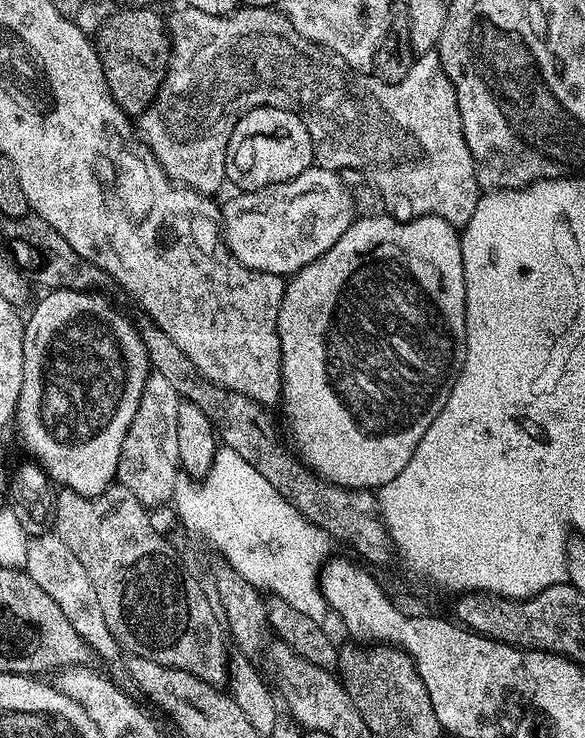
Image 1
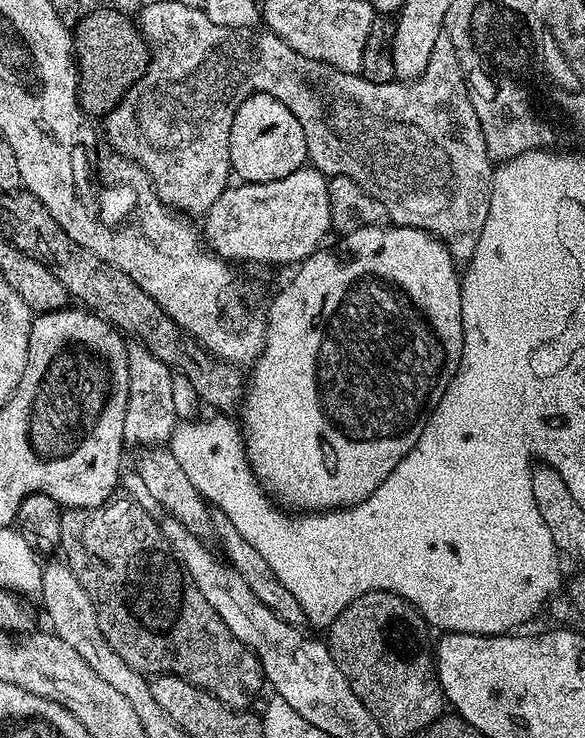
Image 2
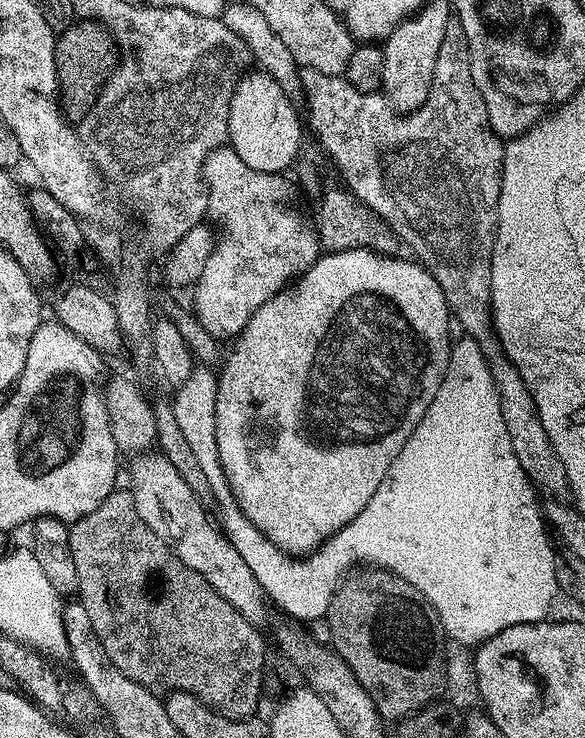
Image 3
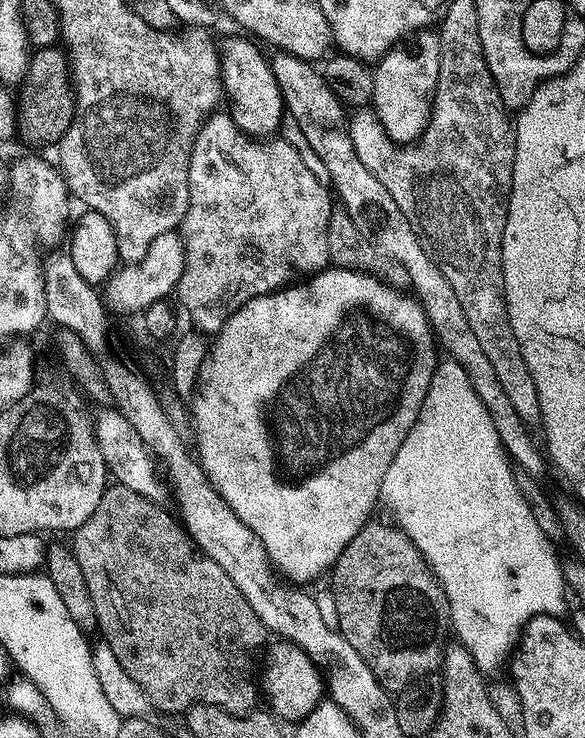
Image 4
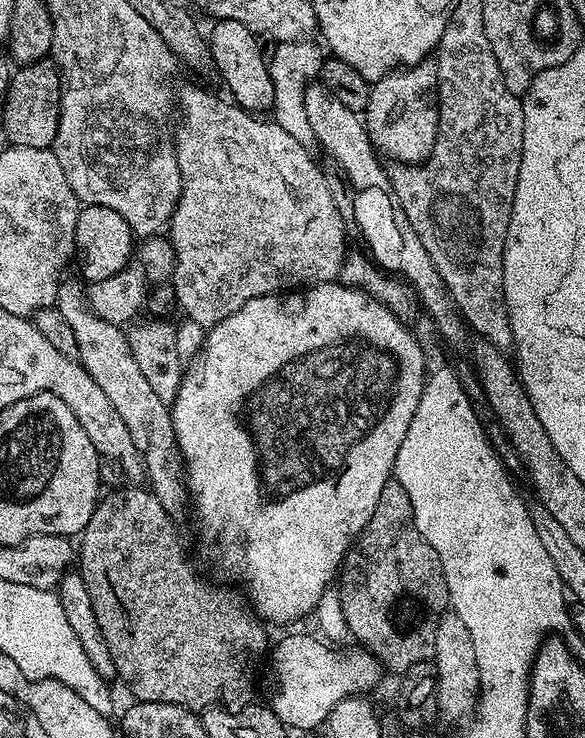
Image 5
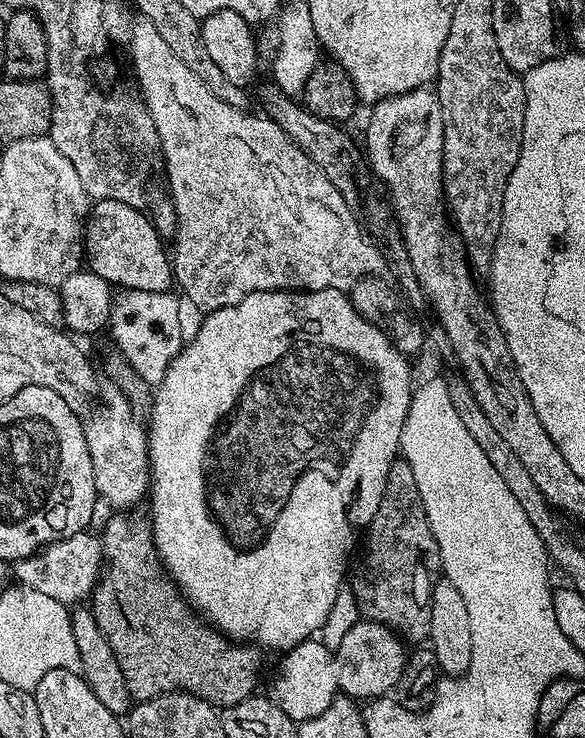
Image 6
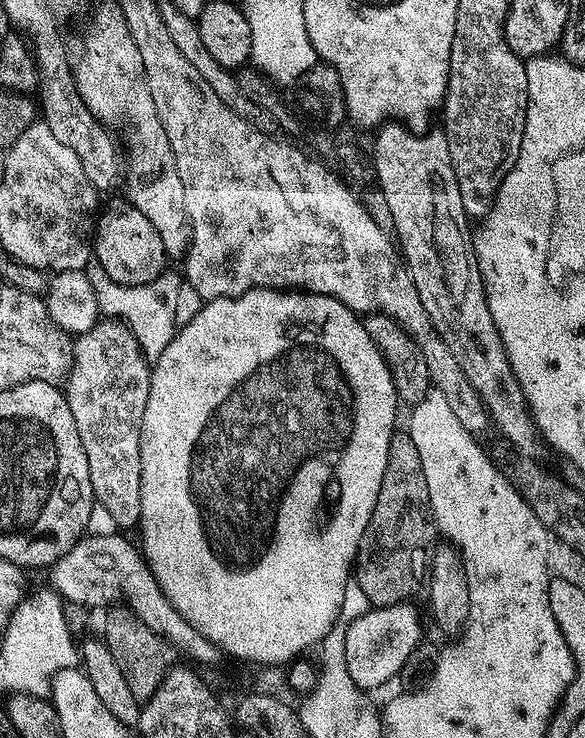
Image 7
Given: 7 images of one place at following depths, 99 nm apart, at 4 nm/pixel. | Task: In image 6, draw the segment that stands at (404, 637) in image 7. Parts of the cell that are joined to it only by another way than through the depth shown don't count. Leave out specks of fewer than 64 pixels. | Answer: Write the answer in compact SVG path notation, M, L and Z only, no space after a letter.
M361 619L347 630L335 651L328 649L319 639L309 638L287 649L283 656L271 695L291 720L303 722L325 712L341 694L367 702L391 693L404 669L406 644L386 625Z

